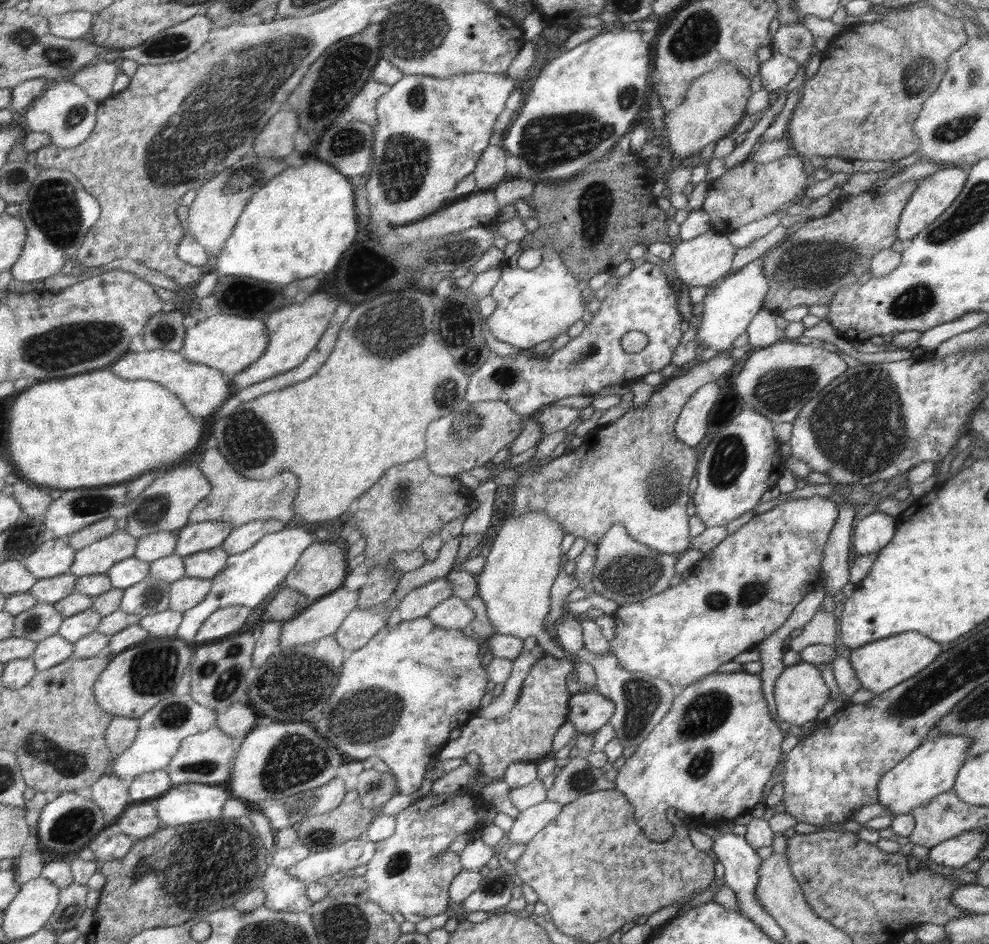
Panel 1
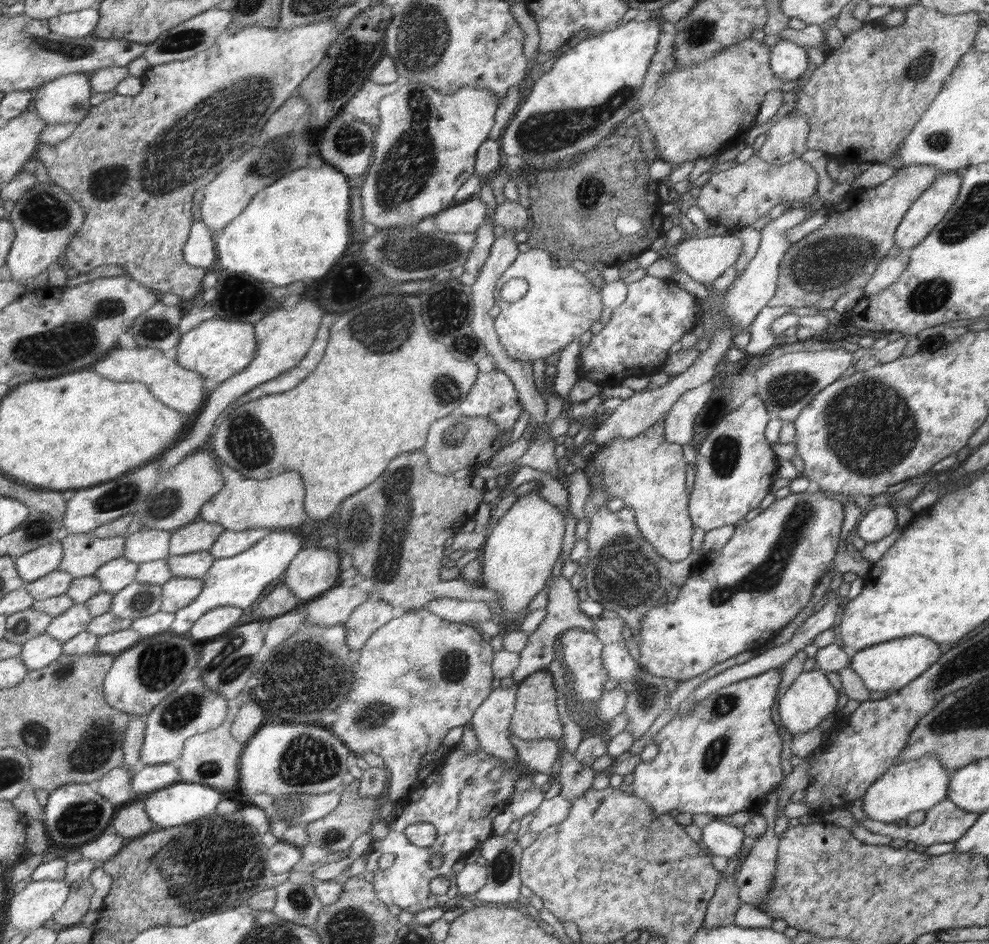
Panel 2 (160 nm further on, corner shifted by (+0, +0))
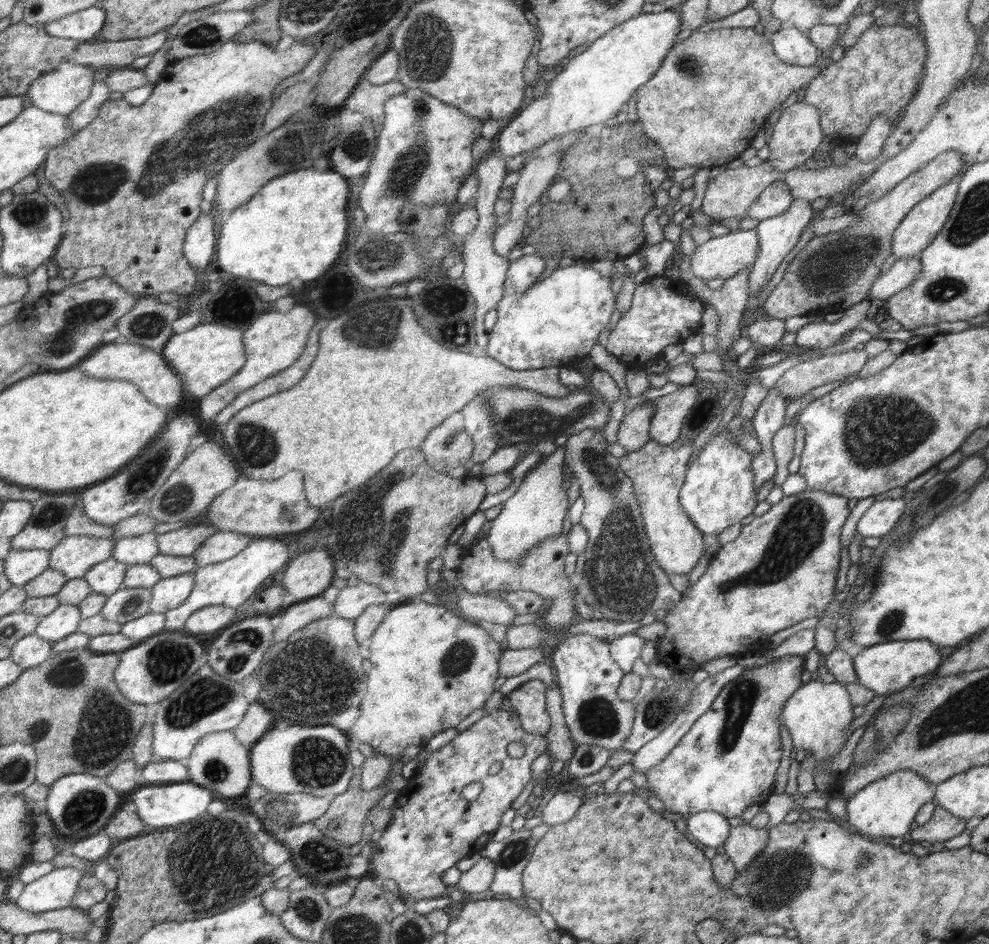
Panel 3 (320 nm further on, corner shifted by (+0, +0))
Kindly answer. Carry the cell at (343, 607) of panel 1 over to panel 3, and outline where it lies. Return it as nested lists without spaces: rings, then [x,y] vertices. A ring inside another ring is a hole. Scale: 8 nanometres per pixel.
[[[359,582],[355,586],[340,589],[338,597],[332,604],[332,613],[343,619],[356,619],[371,605],[383,602],[382,590],[379,586]]]

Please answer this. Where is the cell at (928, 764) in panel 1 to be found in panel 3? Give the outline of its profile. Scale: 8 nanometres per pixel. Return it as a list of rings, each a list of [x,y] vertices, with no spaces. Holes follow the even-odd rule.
[[[909,769],[893,772],[868,784],[847,799],[846,820],[853,832],[864,837],[881,839],[882,841],[892,837],[901,837],[906,840],[915,815],[926,802],[935,798],[937,786],[938,783],[928,782],[918,772],[912,772]]]

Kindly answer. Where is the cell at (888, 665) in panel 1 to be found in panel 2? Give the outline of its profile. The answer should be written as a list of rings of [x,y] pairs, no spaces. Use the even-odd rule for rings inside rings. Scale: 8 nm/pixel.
[[[910,635],[873,644],[851,656],[849,667],[871,691],[896,691],[926,672],[942,655],[940,646],[924,636]]]

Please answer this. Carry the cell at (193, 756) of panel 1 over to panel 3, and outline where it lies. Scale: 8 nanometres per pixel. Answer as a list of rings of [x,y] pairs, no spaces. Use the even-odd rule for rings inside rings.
[[[226,730],[203,736],[194,751],[184,760],[190,780],[204,788],[212,788],[224,798],[240,796],[250,786],[251,756],[246,746],[235,736],[234,731]]]

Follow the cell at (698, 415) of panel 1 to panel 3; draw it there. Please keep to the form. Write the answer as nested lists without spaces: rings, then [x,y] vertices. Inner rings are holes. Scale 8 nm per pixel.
[[[692,385],[680,387],[678,391],[660,396],[655,400],[647,401],[654,403],[653,415],[650,419],[649,435],[650,439],[662,445],[676,445],[678,436],[682,433],[683,424],[688,419],[688,414],[695,408],[698,402],[700,391]]]

